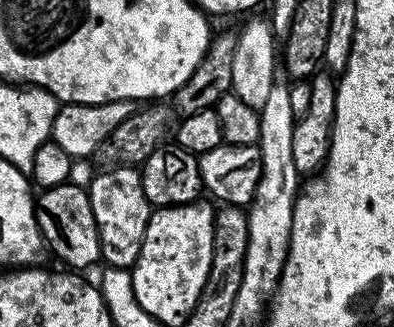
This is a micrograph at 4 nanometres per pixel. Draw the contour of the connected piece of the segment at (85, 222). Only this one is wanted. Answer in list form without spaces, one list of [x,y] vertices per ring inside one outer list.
[[[75,183],[57,185],[51,189],[42,189],[34,203],[34,214],[38,220],[38,229],[43,242],[63,261],[63,266],[74,271],[86,271],[89,265],[99,264],[102,256],[102,244],[98,238],[96,215],[92,215],[92,203],[89,192]]]

